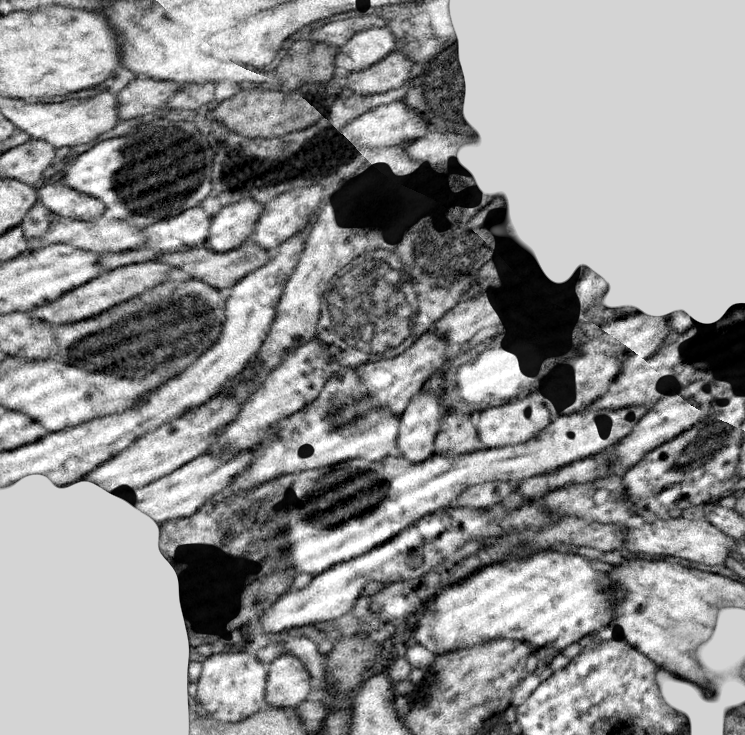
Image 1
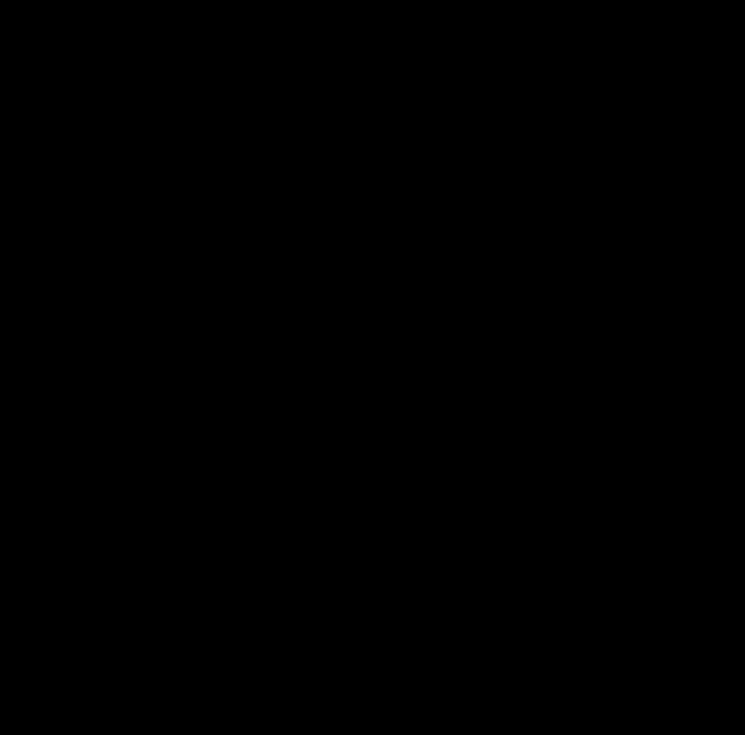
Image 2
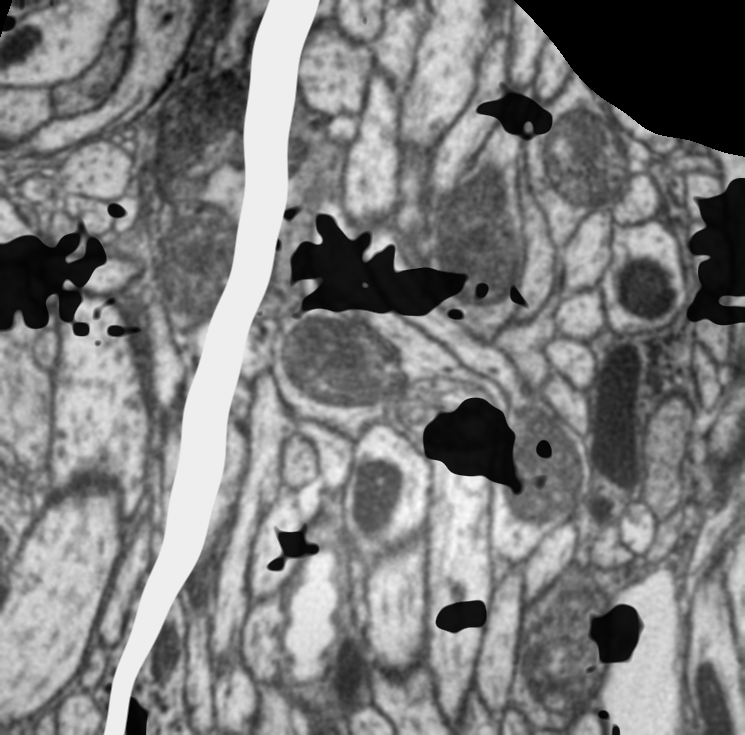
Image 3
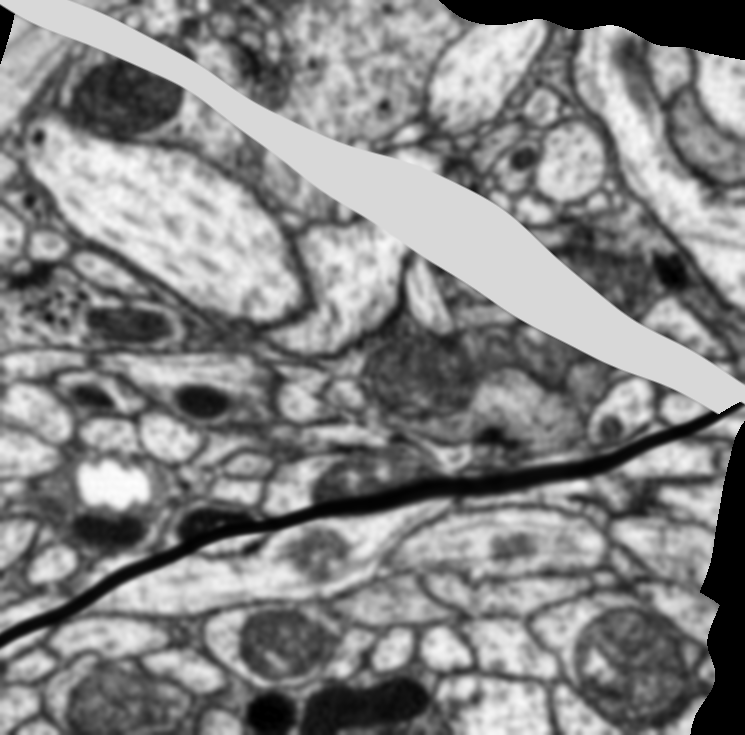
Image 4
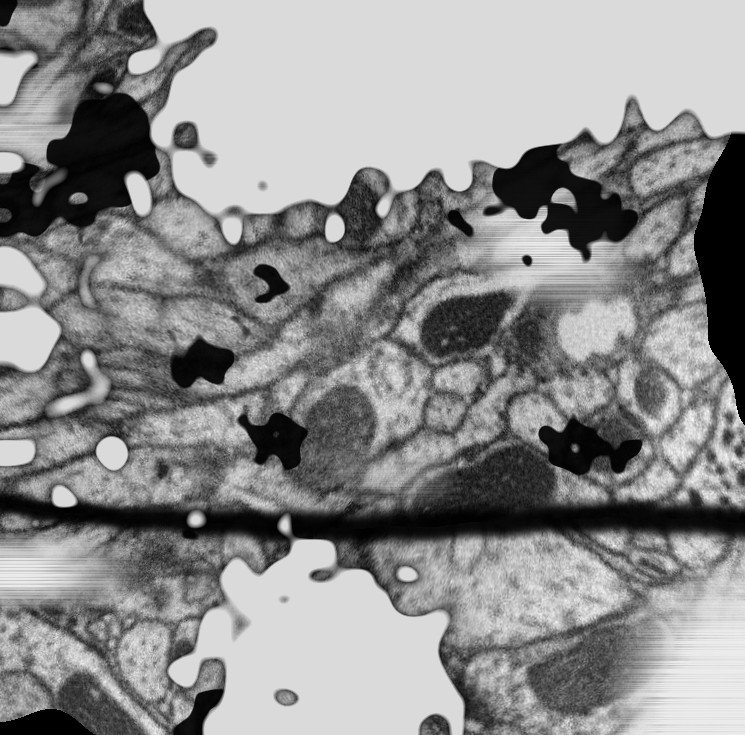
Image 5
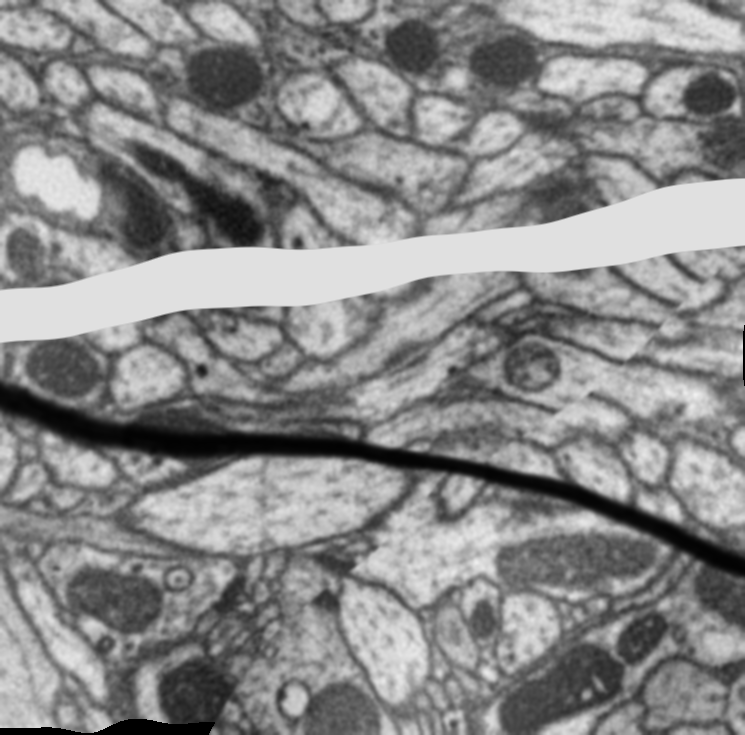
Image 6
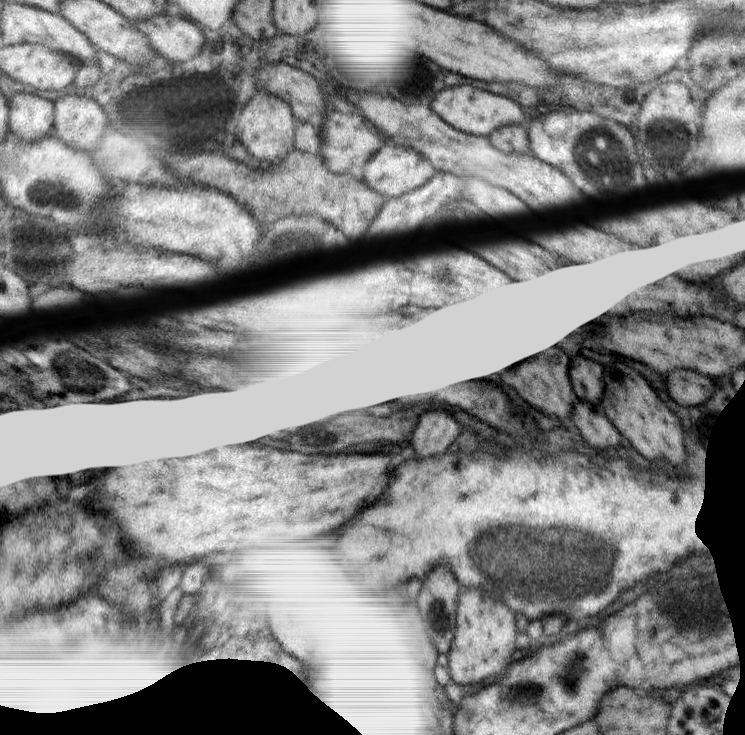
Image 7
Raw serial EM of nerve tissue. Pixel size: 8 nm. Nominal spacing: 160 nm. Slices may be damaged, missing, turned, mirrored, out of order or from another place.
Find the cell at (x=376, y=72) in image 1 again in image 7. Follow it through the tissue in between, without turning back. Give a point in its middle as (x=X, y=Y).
(x=254, y=13)

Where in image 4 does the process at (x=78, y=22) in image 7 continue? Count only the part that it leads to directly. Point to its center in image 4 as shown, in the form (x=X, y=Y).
(x=110, y=637)

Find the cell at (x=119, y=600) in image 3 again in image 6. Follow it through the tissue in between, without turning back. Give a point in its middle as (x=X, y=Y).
(x=84, y=468)

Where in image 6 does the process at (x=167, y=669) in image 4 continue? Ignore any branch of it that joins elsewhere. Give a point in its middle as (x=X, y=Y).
(x=219, y=20)

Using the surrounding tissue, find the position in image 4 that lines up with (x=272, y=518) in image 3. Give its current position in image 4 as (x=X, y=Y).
(x=212, y=436)

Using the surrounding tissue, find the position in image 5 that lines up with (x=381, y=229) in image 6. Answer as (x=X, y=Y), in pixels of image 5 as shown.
(x=350, y=329)

